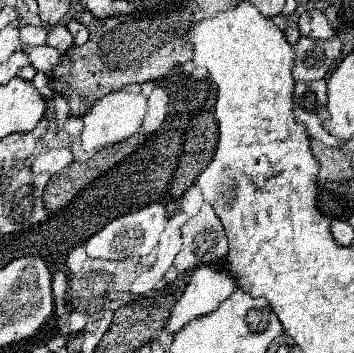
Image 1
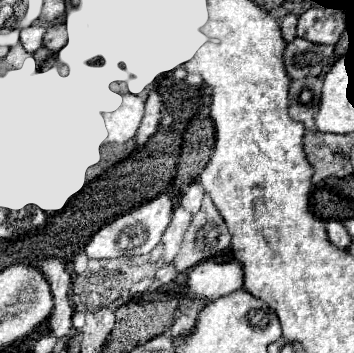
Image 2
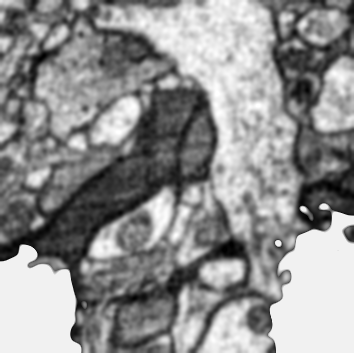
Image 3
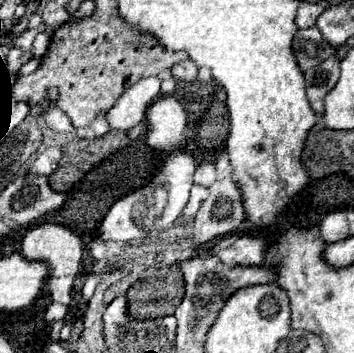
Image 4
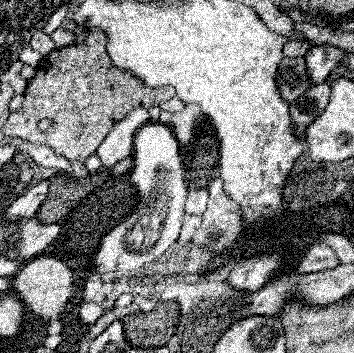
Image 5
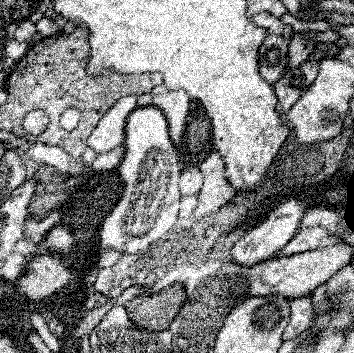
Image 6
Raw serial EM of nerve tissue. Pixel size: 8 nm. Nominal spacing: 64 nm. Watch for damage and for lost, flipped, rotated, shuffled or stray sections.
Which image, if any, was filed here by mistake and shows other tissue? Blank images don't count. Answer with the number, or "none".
none

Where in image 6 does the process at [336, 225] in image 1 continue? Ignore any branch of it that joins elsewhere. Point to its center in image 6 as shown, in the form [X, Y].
[307, 239]

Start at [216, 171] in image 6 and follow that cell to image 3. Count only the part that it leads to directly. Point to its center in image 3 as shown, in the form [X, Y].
[209, 233]

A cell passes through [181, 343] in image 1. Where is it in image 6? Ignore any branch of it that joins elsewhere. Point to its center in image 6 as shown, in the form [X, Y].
[250, 338]

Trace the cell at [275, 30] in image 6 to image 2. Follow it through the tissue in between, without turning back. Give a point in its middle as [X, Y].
[288, 25]

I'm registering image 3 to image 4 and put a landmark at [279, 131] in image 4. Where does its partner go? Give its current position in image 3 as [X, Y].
[262, 142]

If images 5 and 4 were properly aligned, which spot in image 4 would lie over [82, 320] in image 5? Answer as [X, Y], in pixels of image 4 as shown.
[90, 288]

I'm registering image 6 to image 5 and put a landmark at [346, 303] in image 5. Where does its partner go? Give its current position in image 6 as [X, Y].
[345, 279]

